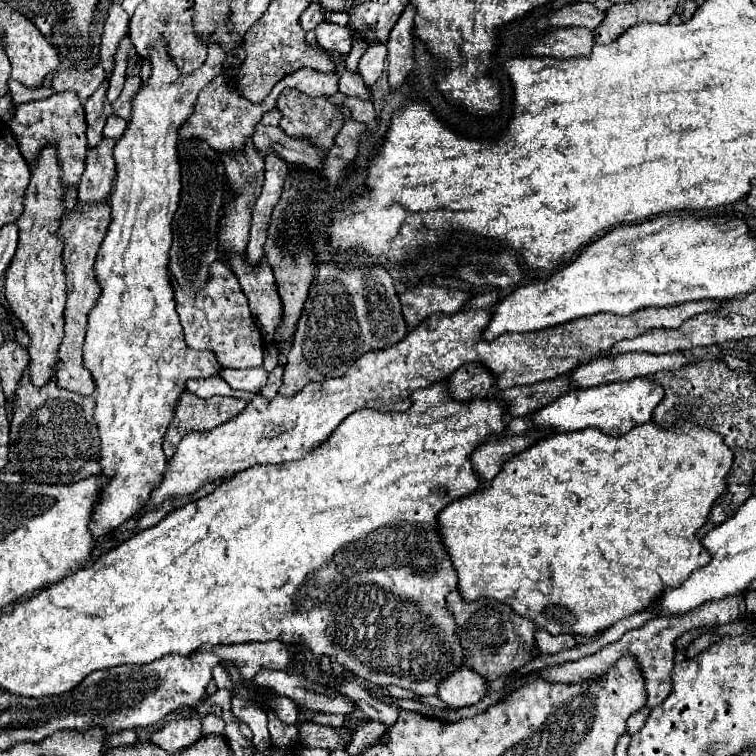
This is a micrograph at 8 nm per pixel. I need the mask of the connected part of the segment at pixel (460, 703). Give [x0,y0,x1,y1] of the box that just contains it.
[439,667,487,707]

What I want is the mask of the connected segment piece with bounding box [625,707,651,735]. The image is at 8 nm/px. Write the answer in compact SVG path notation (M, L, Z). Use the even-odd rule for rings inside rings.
M643 707L643 709L631 715L631 717L629 717L627 720L627 728L625 733L627 733L627 735L633 735L633 733L637 733L637 731L644 726L645 721L649 716L650 710L651 709L648 707Z

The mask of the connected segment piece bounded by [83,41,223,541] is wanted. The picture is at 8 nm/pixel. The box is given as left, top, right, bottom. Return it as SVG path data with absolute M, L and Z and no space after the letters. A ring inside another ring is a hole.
M155 41L147 47L151 75L141 83L137 93L131 97L131 119L123 137L115 143L113 155L117 165L115 187L109 199L113 221L105 235L105 241L97 253L95 261L95 279L101 285L101 295L95 307L89 311L87 337L83 345L83 365L89 369L97 397L93 419L99 427L99 465L101 475L109 479L109 483L101 489L95 509L91 513L89 531L99 541L99 537L111 535L123 521L137 517L143 505L149 501L151 491L157 489L163 481L167 459L161 449L163 435L173 419L173 405L179 395L185 391L187 379L211 377L221 371L221 365L215 361L213 353L207 351L191 351L183 341L183 329L179 325L179 317L175 311L175 299L171 281L167 275L169 265L169 249L171 249L171 217L179 205L181 191L181 165L177 155L177 131L193 113L195 99L207 83L211 83L221 73L223 53L209 45L209 55L205 65L201 65L191 75L183 75L171 55L167 53L167 45L163 41Z

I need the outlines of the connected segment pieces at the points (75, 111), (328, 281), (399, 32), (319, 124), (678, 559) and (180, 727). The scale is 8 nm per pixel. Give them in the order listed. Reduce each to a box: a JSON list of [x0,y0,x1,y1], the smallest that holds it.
[[9,93,87,189],[279,263,407,397],[387,5,415,91],[277,89,343,153],[439,421,733,635],[150,718,201,753]]

